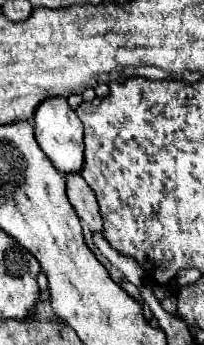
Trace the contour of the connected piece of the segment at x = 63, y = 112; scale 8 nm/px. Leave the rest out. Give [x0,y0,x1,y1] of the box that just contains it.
[33,98,83,174]

